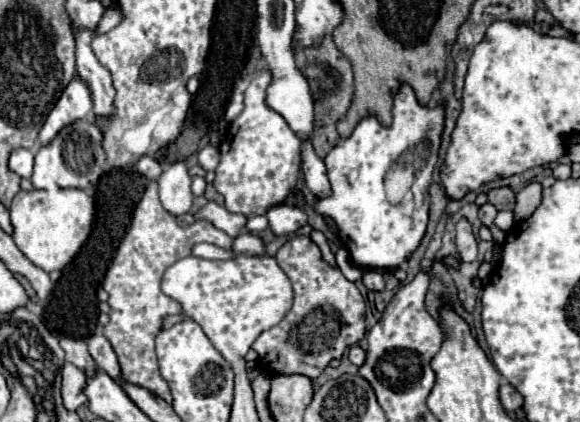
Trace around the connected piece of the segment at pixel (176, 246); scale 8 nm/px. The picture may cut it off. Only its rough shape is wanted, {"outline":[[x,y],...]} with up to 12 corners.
{"outline":[[152,181],[102,281],[102,331],[120,379],[166,403],[154,337],[168,305],[160,279],[196,243],[230,249],[208,221],[180,227]]}

